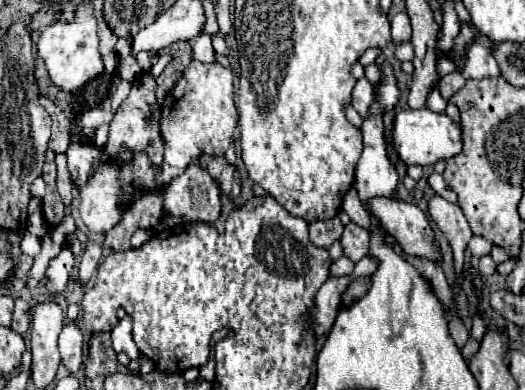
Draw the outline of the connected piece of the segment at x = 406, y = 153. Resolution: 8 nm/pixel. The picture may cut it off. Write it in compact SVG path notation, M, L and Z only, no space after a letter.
M428 108L422 110L402 110L394 118L394 148L398 150L400 158L412 166L412 164L436 164L438 160L450 160L462 152L462 124L454 122L446 114L436 114Z

